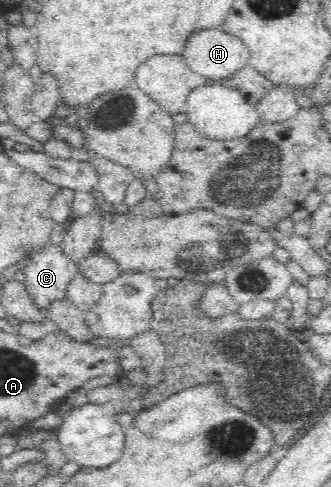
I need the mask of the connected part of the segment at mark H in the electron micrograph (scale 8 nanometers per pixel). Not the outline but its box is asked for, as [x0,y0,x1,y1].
[184,30,250,82]

